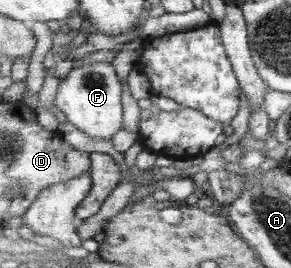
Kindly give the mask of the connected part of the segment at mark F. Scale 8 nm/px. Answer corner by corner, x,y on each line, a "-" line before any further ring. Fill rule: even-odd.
93,62
71,69
62,80
56,97
56,106
67,120
94,139
112,140
124,127
123,84
108,62

